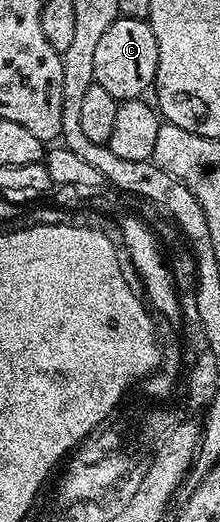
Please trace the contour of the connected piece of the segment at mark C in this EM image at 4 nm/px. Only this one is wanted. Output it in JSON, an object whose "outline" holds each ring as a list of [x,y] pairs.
{"outline":[[[118,17],[107,32],[103,32],[99,45],[95,48],[96,85],[107,88],[111,96],[118,100],[141,98],[144,90],[157,81],[157,65],[159,64],[159,48],[155,44],[155,36],[151,32],[148,21],[140,18]]]}

